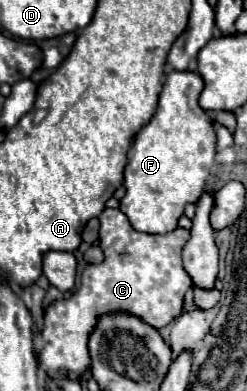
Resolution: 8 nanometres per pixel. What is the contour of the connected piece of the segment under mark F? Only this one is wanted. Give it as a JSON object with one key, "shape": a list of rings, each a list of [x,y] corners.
{"shape":[[[171,71],[159,93],[157,113],[135,135],[127,153],[125,197],[119,209],[143,233],[169,233],[177,227],[187,203],[195,203],[215,163],[215,127],[199,107],[203,79],[193,71]]]}

